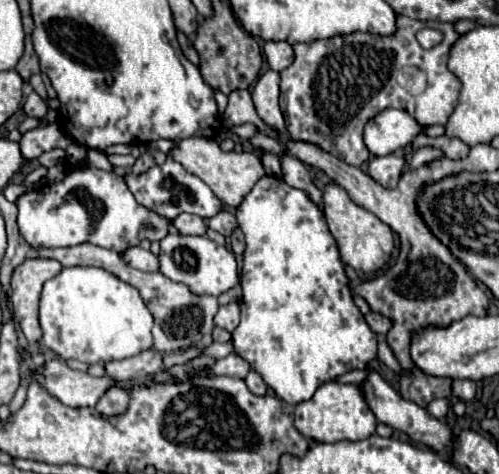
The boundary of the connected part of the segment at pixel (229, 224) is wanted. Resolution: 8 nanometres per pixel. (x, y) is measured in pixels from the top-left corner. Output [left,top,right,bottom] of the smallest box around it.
[209,210,239,238]

